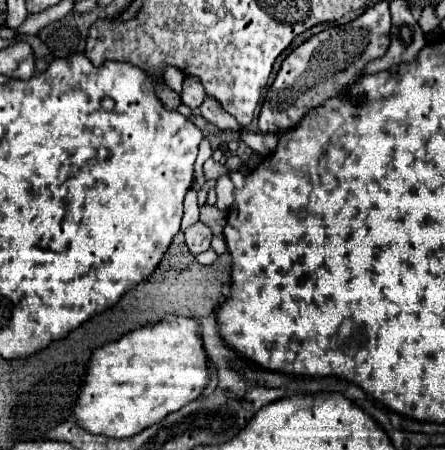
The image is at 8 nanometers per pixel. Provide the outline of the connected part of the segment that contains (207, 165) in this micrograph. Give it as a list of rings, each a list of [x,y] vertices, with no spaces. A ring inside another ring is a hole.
[[[212,158],[205,161],[203,171],[206,180],[218,179],[222,174],[229,174],[226,165],[215,162]]]

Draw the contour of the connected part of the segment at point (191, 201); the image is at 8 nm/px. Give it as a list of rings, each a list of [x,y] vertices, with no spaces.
[[[190,190],[184,200],[184,218],[182,218],[182,230],[198,222],[198,204],[196,204],[196,190]]]

